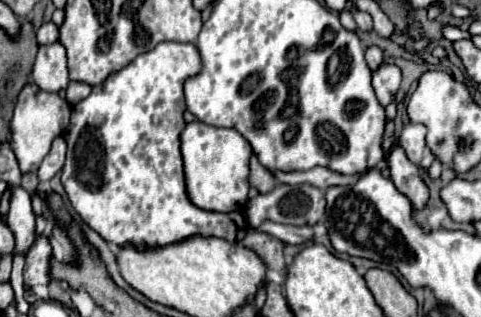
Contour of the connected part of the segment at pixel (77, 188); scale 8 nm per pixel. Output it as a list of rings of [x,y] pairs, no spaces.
[[[160,43],[156,49],[138,55],[102,85],[92,87],[92,93],[72,109],[70,125],[64,131],[68,153],[62,167],[62,185],[76,213],[104,241],[118,247],[148,251],[182,243],[194,235],[220,237],[232,243],[240,243],[246,237],[250,225],[242,213],[204,211],[190,201],[186,191],[180,153],[180,135],[186,127],[184,83],[200,71],[202,59],[194,43]]]

